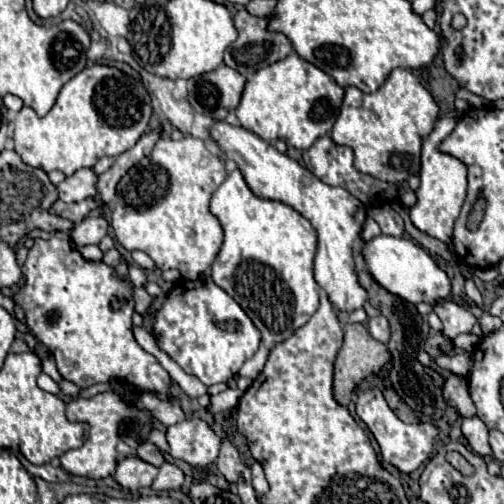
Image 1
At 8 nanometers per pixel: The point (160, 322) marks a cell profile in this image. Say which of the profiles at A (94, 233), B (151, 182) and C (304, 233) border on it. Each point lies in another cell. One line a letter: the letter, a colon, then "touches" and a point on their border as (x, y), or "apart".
A: apart
B: touches (193, 280)
C: touches (244, 313)

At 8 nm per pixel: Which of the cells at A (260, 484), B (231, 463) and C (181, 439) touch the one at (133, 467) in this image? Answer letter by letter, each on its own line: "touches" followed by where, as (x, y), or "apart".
A: apart
B: apart
C: apart

